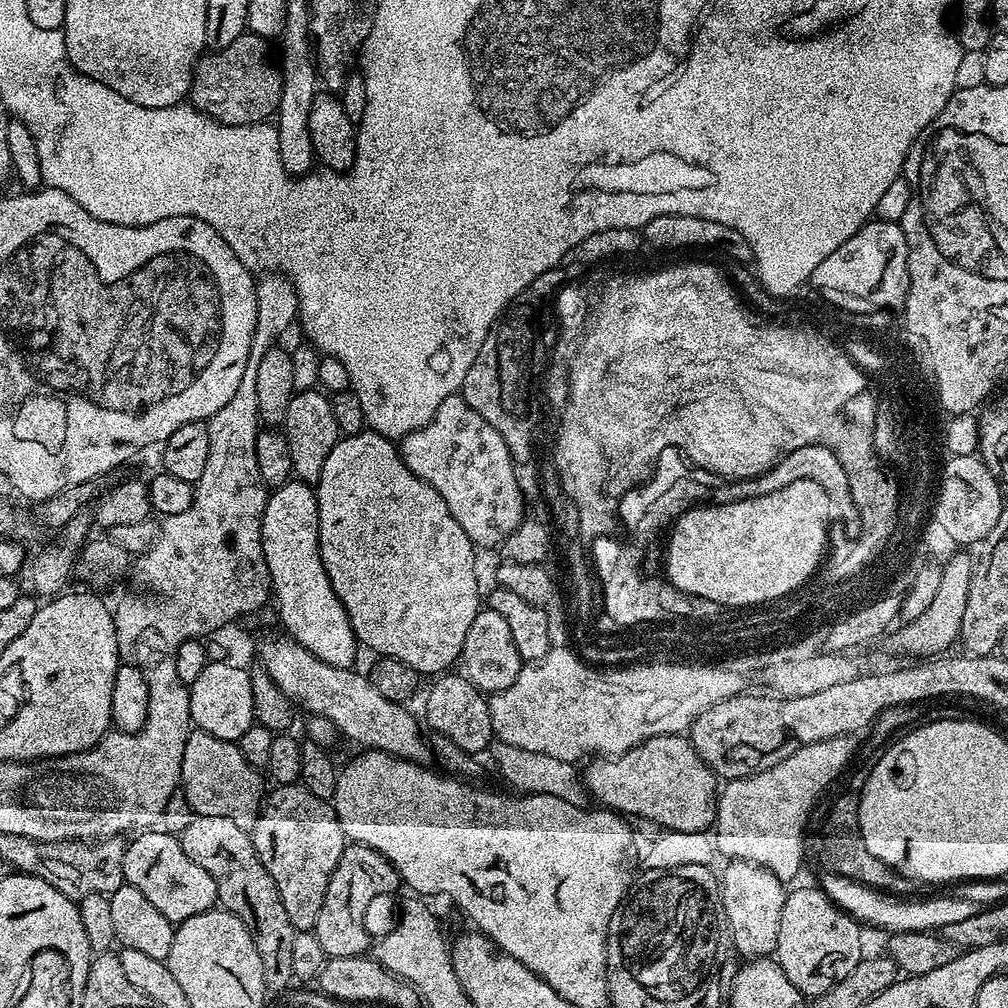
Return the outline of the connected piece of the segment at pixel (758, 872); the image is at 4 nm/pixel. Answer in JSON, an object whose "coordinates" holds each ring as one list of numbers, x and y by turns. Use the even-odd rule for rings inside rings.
{"coordinates":[[732,860,719,873,720,897,726,910,732,941,737,953,744,958,768,958,775,953,778,942,778,922,782,922,782,906,786,895,785,885,772,872]]}

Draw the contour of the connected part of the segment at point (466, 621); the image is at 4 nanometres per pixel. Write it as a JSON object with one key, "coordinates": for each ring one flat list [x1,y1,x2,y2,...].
{"coordinates":[[365,430,353,436,341,435,340,441,330,450,326,457,326,463,322,466,322,474,314,485,316,490,316,501,318,502,318,534,320,535,320,553,322,554,322,566,326,566,326,574,334,586,334,594,342,602,342,606,348,615,350,626,354,630,357,641,368,648,373,648,381,657,397,659,398,662,410,666,419,674,436,672,432,674,444,674,449,671,452,663,460,660,460,651,464,648,466,634,474,623,474,618,482,611,482,592,480,596,480,580,476,577,476,555,477,549,466,538,466,530,454,522,450,514,450,506,418,474,414,474,402,462,400,449,391,440,387,440,382,434]]}

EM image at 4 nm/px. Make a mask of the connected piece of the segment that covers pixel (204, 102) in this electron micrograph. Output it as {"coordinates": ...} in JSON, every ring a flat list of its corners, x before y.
{"coordinates":[[250,31,234,38,230,46,201,55,192,74,190,103,211,120,230,126,263,124,275,117,276,107,282,98,282,74,277,57,267,39]]}

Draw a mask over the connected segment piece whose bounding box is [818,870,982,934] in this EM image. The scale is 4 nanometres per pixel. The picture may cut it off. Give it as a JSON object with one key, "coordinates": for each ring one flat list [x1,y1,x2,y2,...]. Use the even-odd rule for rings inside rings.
{"coordinates":[[827,870,822,874,820,881,818,881,821,891,824,891,844,912,863,925,878,926,890,934,943,930,951,923,962,922,963,919,970,918,971,915,980,912,982,907,972,900,955,898,952,894,930,900,896,897,878,892,870,887,864,887,860,883,836,876]]}

